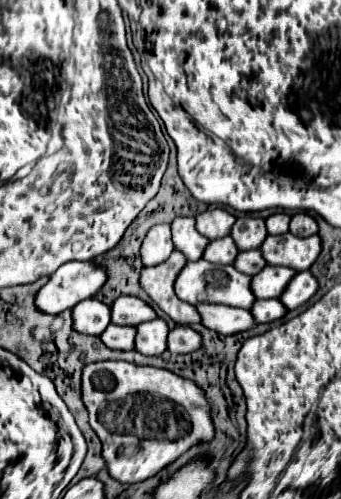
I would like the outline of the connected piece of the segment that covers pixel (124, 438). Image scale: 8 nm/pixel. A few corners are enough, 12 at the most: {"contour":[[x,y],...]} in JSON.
{"contour":[[128,361],[82,371],[108,473],[138,483],[214,439],[192,379]]}

